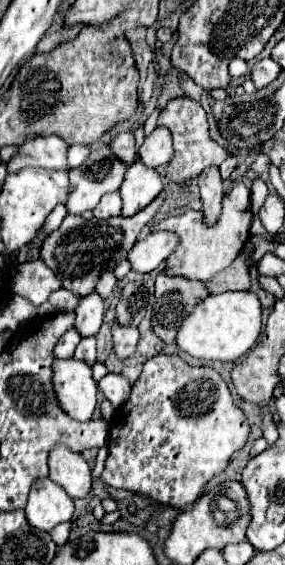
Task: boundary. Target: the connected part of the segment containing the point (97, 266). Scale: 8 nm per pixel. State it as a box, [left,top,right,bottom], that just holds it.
[42,193,166,295]

